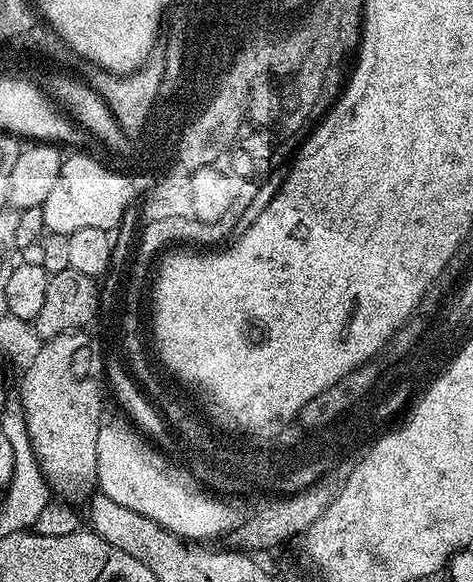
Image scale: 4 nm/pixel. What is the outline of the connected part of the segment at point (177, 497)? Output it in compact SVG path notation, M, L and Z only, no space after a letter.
M104 422L100 425L95 479L99 491L104 492L106 498L118 502L118 506L127 506L129 510L150 518L150 522L158 522L158 526L170 530L183 540L210 542L214 536L227 537L238 524L235 510L230 505L207 496L212 495L207 491L199 492L184 484L185 473L175 463L168 464L169 457L154 446L143 432L131 423L123 423Z

